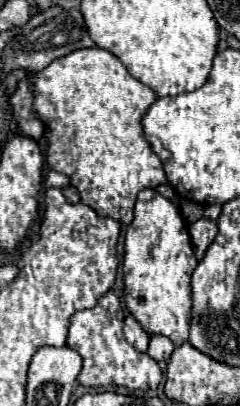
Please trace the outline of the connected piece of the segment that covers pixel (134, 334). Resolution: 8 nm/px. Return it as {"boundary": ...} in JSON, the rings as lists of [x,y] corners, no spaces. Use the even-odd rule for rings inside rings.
{"boundary":[[[128,315],[126,321],[124,321],[124,335],[126,335],[128,343],[132,343],[138,351],[146,353],[146,349],[148,349],[148,341],[150,341],[150,335],[142,329],[142,325],[140,325],[132,315]]]}

